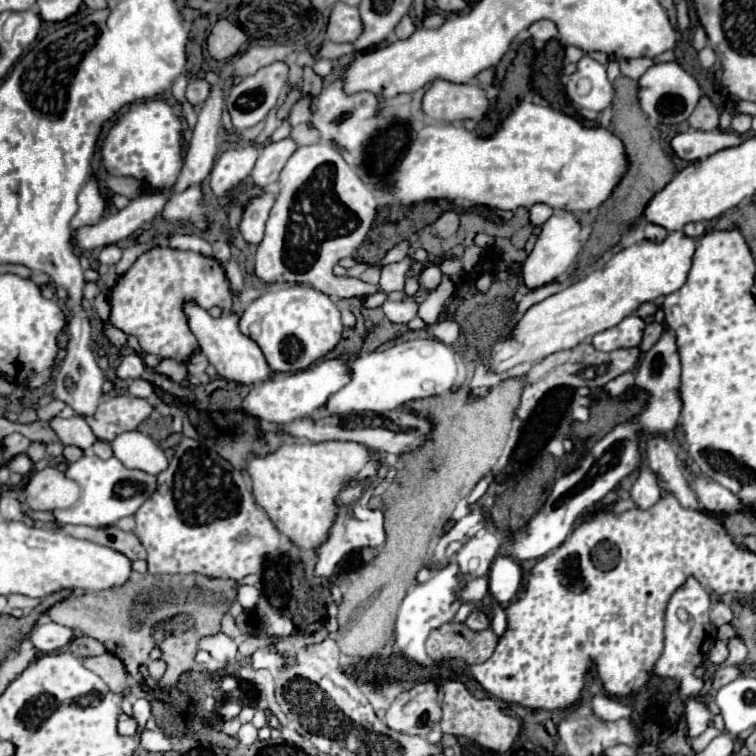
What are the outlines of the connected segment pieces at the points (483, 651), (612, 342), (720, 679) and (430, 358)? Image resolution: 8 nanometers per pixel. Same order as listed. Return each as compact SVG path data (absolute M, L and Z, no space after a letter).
M449 621L435 629L427 639L427 655L431 659L463 659L467 665L485 663L499 637L491 631L471 631L465 623Z
M629 315L617 327L611 327L607 331L593 335L591 345L597 351L613 351L613 349L621 349L621 347L635 347L641 343L643 329L645 329L645 321L637 315Z
M725 665L721 667L717 673L715 673L715 679L713 679L713 689L721 689L723 685L731 683L733 679L741 677L741 667L739 665Z
M413 339L397 343L385 351L363 353L353 361L353 379L327 401L329 413L351 411L393 411L417 399L445 395L457 379L455 351L435 339Z

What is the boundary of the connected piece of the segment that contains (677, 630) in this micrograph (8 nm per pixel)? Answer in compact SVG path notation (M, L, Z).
M689 577L669 599L665 609L665 649L659 661L655 663L653 673L665 679L675 679L679 683L679 691L687 697L693 697L701 691L703 679L693 675L693 669L707 661L709 649L717 641L717 629L709 621L709 593L699 585L697 579Z

